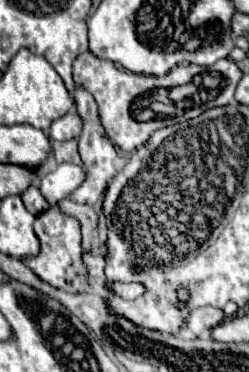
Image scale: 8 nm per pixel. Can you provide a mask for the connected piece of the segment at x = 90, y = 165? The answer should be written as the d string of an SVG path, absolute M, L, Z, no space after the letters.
M75 85L75 89L71 91L73 99L75 99L75 111L77 115L81 117L83 121L83 133L79 137L79 153L81 153L81 159L83 159L83 167L87 171L87 179L81 183L81 187L77 187L73 193L71 193L71 199L77 201L77 203L85 203L85 205L93 205L97 201L101 201L101 195L107 187L107 181L115 175L115 157L117 157L117 151L113 147L113 143L109 141L103 125L101 125L101 117L99 117L99 109L97 109L97 103L93 101L91 93L81 89L79 85Z

